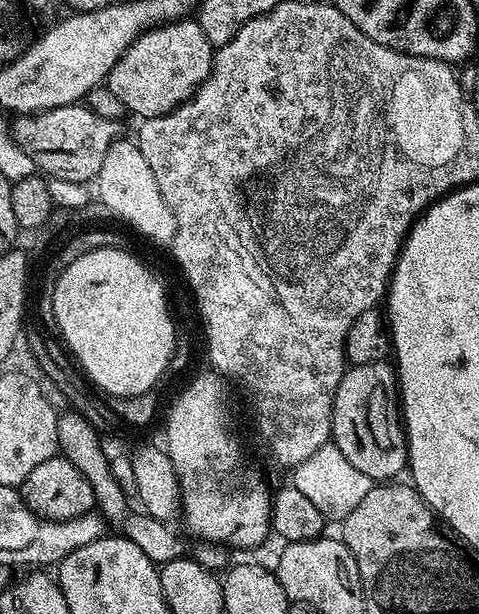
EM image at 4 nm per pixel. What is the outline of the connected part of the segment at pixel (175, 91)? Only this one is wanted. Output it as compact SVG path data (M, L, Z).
M190 17L178 22L154 26L139 35L134 44L117 60L105 85L121 100L124 111L139 114L140 119L156 118L186 102L211 71L213 47L201 32L198 21Z

